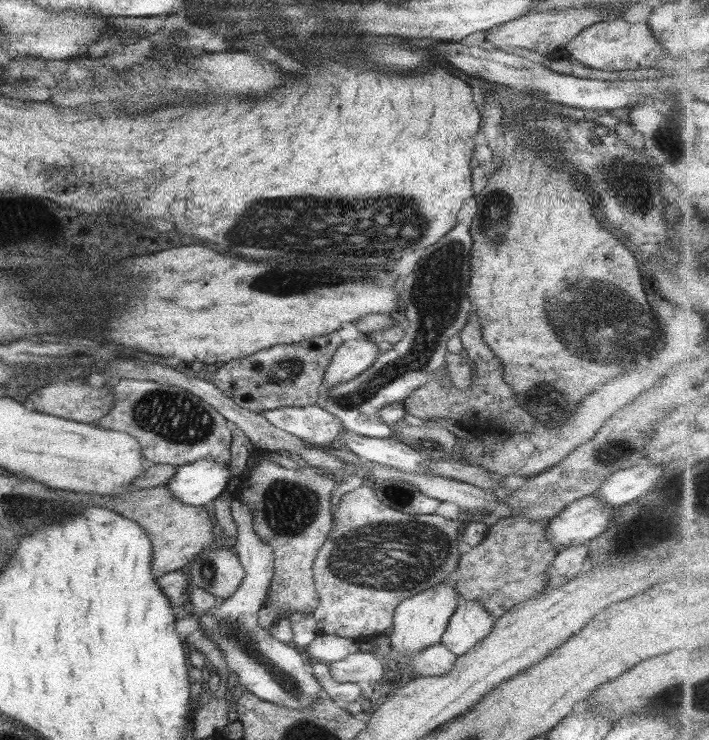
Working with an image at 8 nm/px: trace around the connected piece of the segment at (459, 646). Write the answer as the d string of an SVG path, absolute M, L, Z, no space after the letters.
M473 600L460 601L449 616L440 643L451 654L460 657L487 636L493 625L493 620L489 618L489 613L481 603Z

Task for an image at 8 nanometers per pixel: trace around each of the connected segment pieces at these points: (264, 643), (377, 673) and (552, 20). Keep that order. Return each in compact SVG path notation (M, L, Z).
M233 498L230 514L236 526L234 548L243 569L243 580L235 592L219 600L212 610L195 615L199 629L223 653L227 674L233 673L237 677L235 684L241 684L245 691L259 697L259 700L289 710L305 710L313 704L313 700L324 695L317 679L311 675L310 662L301 649L271 636L267 629L259 626L257 620L258 610L267 598L267 588L273 576L273 553L253 532L247 502Z
M362 649L347 655L343 660L327 664L329 675L335 682L367 682L378 680L383 672L382 661L368 649Z
M586 5L577 9L571 7L555 9L553 11L547 10L533 10L528 12L515 20L509 20L509 22L503 22L499 24L496 30L491 33L486 33L487 42L493 46L493 48L501 48L501 46L515 46L515 48L525 48L525 50L533 50L533 52L539 52L539 54L545 54L545 52L553 52L553 50L559 50L565 46L567 42L575 34L579 34L579 31L595 22L599 22L601 18L605 18L609 14L611 8L607 10L593 10L593 8L587 8Z

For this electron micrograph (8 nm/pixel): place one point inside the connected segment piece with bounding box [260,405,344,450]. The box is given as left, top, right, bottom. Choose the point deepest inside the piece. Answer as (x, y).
(314, 426)

